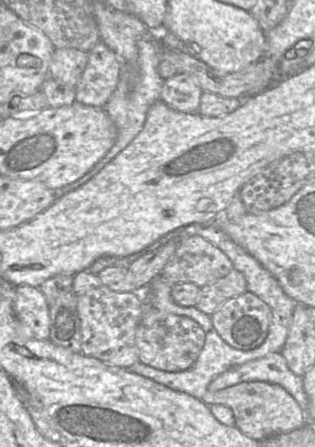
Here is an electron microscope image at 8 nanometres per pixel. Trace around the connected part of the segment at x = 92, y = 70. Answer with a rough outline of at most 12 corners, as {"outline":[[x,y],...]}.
{"outline":[[98,39],[75,87],[75,101],[104,108],[123,67]]}

